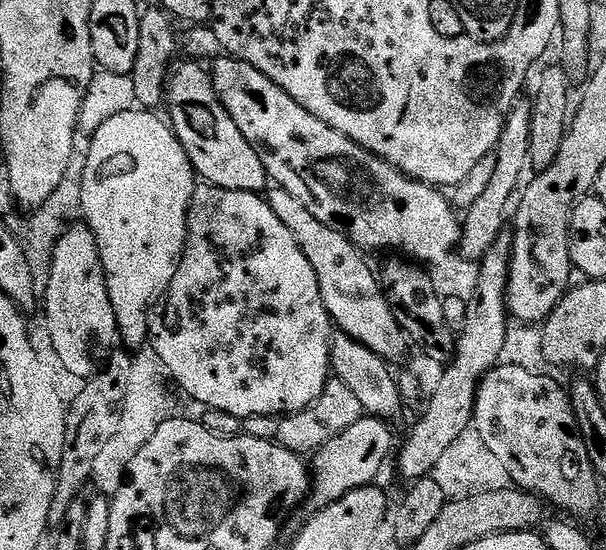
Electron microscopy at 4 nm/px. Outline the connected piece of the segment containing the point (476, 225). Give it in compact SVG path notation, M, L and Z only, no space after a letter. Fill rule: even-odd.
M518 99L511 105L506 122L503 123L499 145L494 150L494 155L497 158L497 170L493 170L493 179L490 180L489 186L485 186L484 192L477 194L477 198L466 205L467 216L465 212L461 220L461 235L457 249L458 255L464 260L482 261L492 244L499 239L504 231L503 219L506 216L508 219L509 205L520 187L519 179L523 176L523 163L532 155L530 122L532 121L533 103L530 99L523 99ZM511 195L513 195L512 200ZM507 203L509 203L508 208Z

